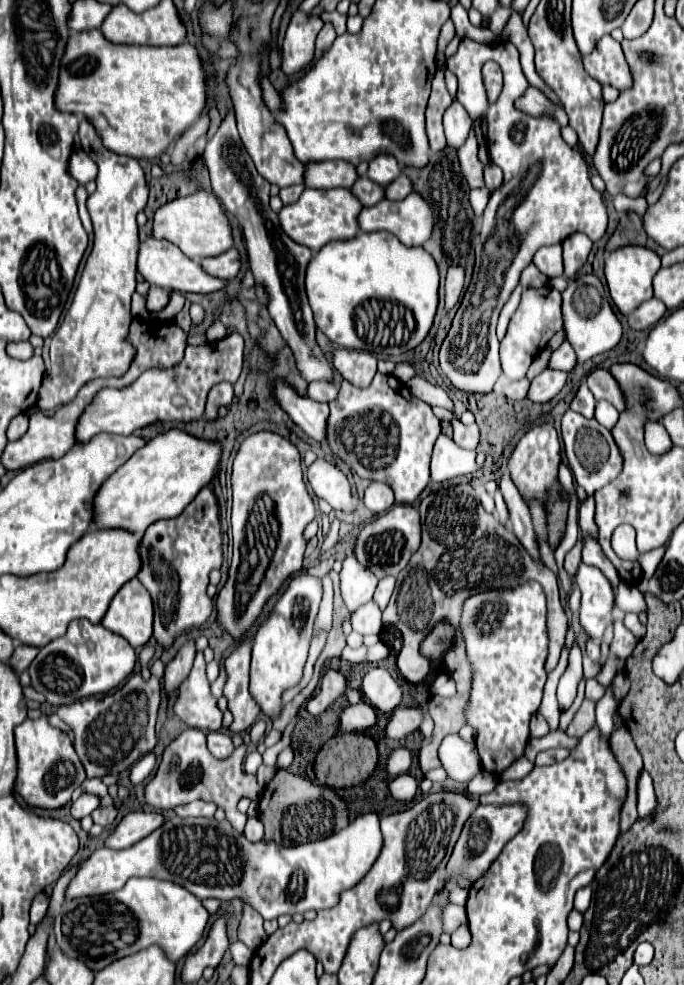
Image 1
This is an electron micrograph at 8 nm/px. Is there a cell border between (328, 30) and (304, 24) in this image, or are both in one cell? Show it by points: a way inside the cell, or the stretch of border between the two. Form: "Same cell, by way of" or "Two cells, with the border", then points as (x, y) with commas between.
Two cells, with the border (313, 60), (316, 37), (318, 36), (318, 33), (322, 30), (322, 27), (325, 24)

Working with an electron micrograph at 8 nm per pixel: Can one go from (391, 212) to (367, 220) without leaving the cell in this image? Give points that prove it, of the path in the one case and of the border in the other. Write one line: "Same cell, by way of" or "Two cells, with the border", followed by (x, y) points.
Same cell, by way of (382, 222)

